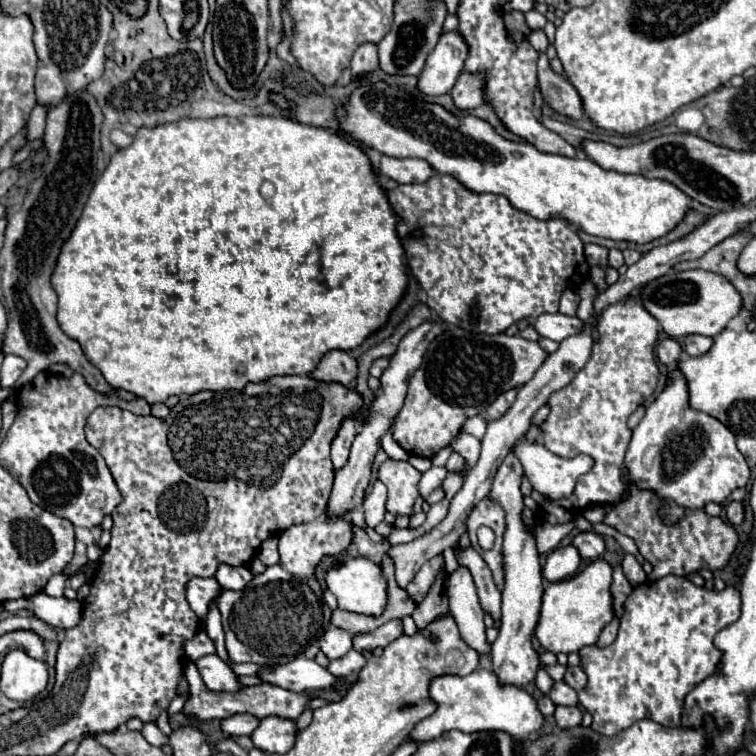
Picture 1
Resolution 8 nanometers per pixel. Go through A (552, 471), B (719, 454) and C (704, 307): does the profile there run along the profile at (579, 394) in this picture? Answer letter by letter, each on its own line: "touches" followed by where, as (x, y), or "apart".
A: touches (570, 457)
B: touches (624, 458)
C: touches (648, 310)

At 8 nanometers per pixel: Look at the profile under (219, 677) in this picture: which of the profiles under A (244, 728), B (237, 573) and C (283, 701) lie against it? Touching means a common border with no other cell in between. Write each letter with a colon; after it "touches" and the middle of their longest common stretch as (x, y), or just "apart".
A: apart
B: apart
C: touches (213, 690)

